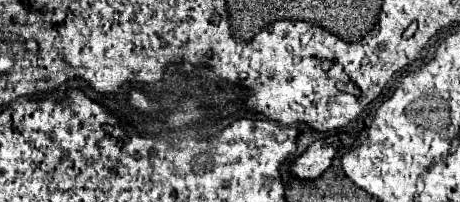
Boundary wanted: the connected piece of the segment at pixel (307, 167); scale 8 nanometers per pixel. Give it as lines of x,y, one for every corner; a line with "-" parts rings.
316,141
302,155
298,155
292,161
290,173
296,179
316,179
316,177
320,177
330,167
334,153
336,151
332,147

